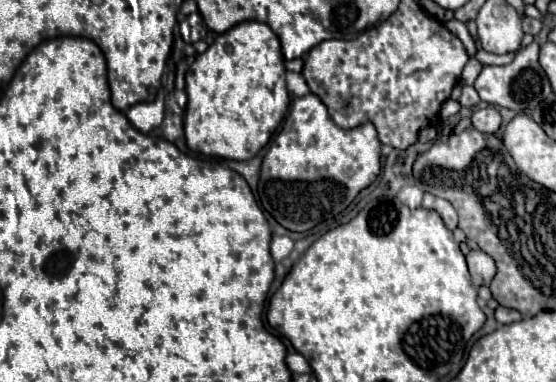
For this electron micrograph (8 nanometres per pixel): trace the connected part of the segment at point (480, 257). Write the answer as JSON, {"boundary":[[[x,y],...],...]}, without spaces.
{"boundary":[[[480,248],[470,250],[466,260],[468,260],[468,270],[470,270],[470,276],[472,276],[472,284],[474,286],[488,286],[490,280],[494,278],[494,274],[496,274],[494,260],[486,252],[482,252]]]}

